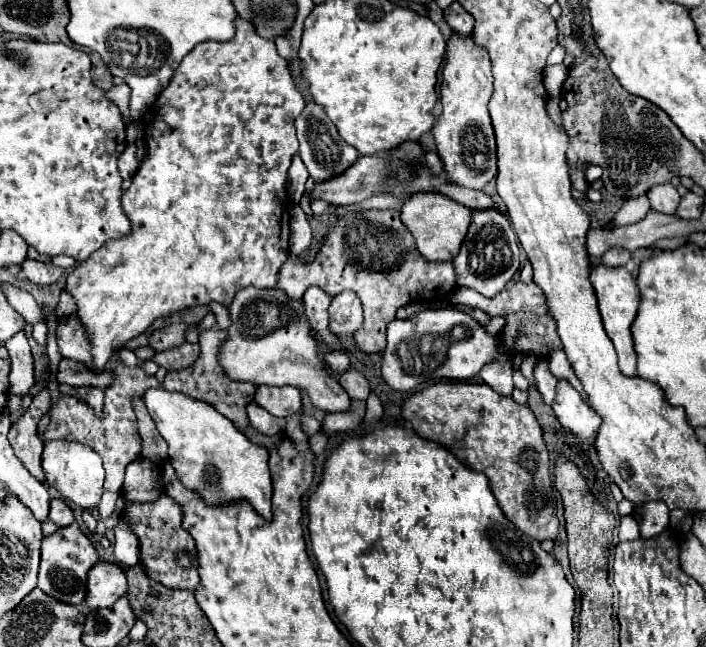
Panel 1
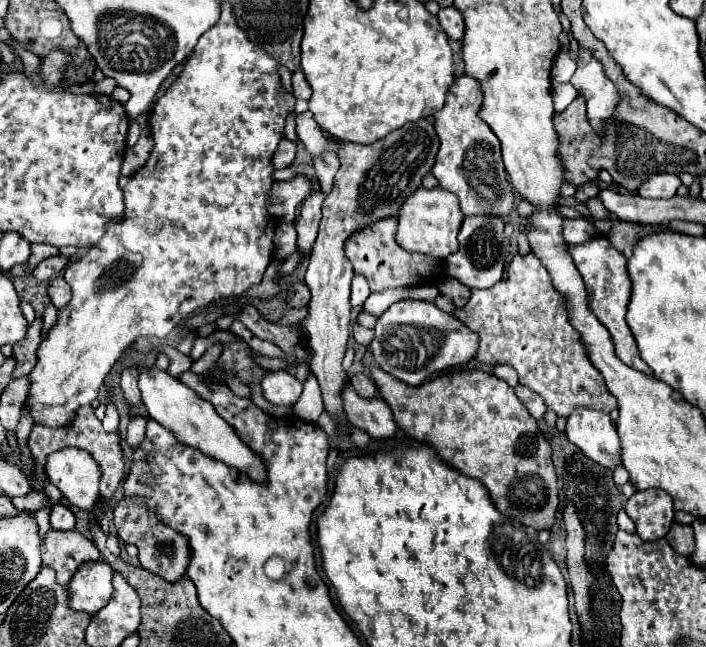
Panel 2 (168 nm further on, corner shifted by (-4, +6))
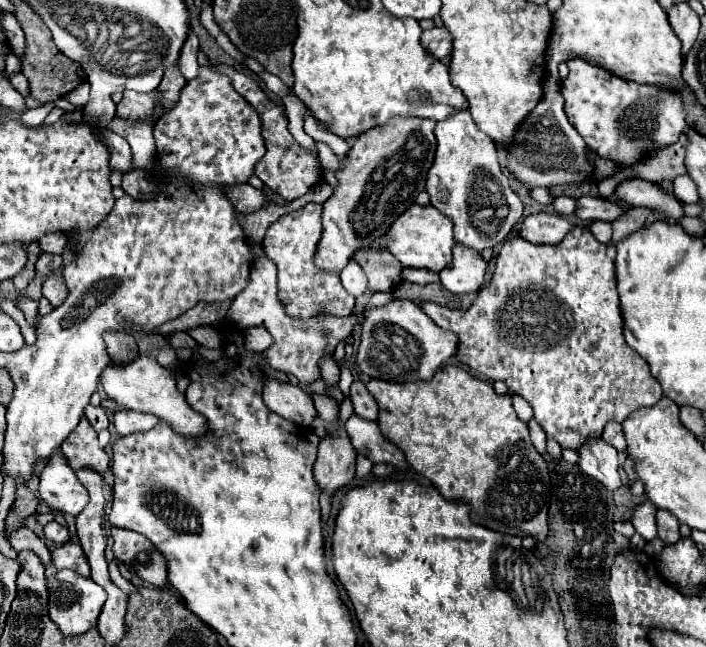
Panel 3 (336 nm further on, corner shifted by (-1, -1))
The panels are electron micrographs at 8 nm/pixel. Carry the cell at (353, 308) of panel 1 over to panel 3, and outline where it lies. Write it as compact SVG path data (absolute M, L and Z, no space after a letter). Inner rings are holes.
M349 261L347 267L341 271L341 283L345 291L353 297L361 297L367 291L367 277L363 275L363 269L355 261Z

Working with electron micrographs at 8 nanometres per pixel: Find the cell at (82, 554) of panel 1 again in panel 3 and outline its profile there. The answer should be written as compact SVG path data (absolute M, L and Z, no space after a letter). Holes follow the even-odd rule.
M71 541L59 545L51 551L51 563L59 571L61 569L73 569L73 571L79 571L81 575L91 573L91 567L87 563L87 557L85 557L83 549L77 543L71 543Z

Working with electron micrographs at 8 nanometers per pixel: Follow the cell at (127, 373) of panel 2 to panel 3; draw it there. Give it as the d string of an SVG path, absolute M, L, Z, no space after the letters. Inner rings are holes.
M111 331L105 335L105 343L107 343L107 351L109 351L115 365L131 363L139 357L137 343L129 333L113 333Z

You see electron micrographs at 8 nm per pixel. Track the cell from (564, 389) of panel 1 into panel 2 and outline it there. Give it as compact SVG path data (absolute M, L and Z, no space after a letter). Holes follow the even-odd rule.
M578 408L566 422L566 438L592 462L604 468L620 466L620 440L610 416L600 410Z

